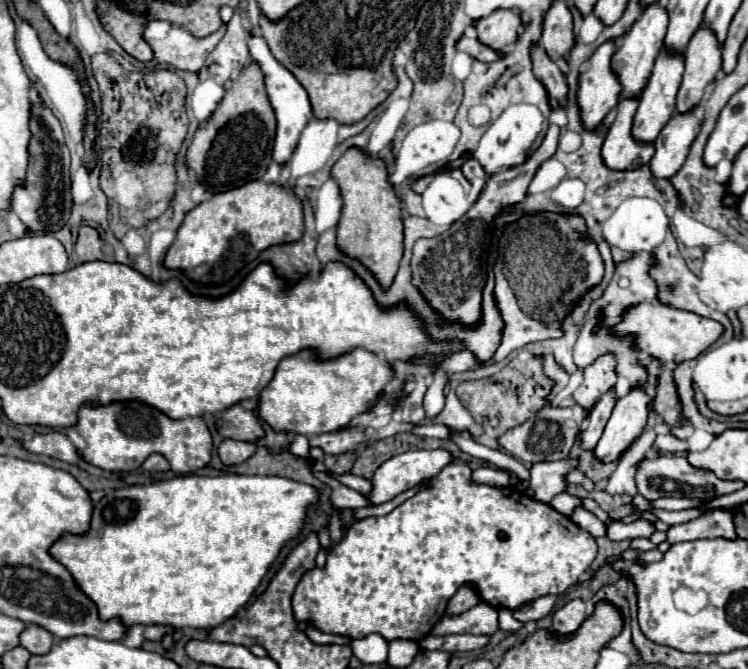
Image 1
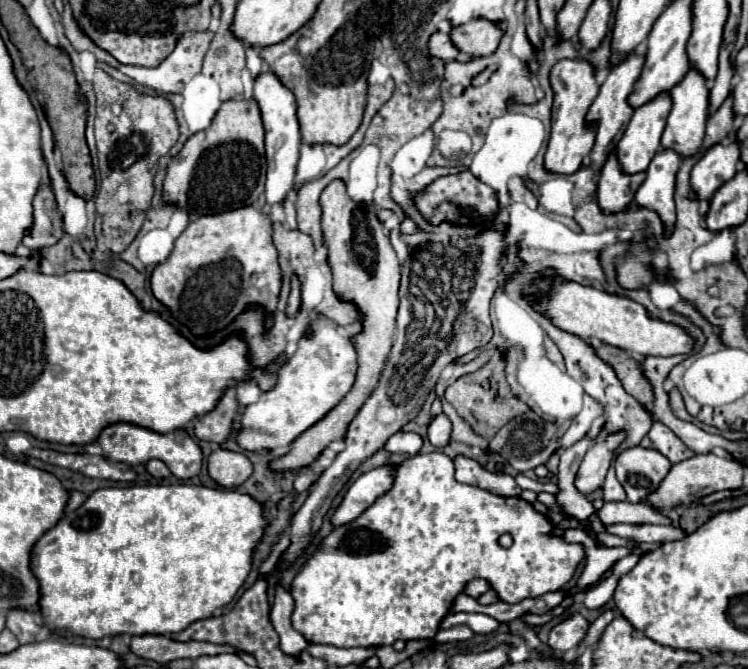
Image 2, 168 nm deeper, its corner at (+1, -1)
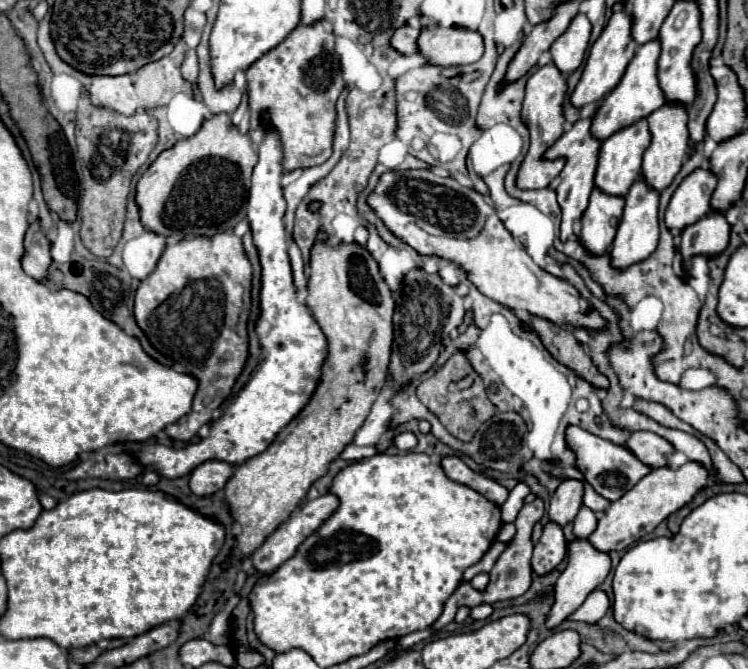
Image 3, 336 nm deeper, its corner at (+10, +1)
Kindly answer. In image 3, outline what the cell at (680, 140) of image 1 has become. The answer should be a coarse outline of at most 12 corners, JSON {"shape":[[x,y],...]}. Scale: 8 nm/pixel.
{"shape":[[640,179],[624,201],[610,265],[628,269],[658,245],[658,193]]}

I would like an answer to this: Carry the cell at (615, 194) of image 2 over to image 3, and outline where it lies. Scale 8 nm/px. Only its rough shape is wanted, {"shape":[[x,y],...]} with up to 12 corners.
{"shape":[[592,191],[580,245],[608,253],[622,219],[622,197]]}

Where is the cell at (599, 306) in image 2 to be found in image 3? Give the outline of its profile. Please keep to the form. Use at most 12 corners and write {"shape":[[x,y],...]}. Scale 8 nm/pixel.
{"shape":[[388,171],[366,199],[418,255],[486,297],[602,329],[474,189]]}

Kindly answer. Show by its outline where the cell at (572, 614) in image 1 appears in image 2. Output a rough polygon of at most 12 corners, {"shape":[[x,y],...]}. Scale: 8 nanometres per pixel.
{"shape":[[581,613],[557,623],[549,633],[549,647],[575,647],[589,627]]}

